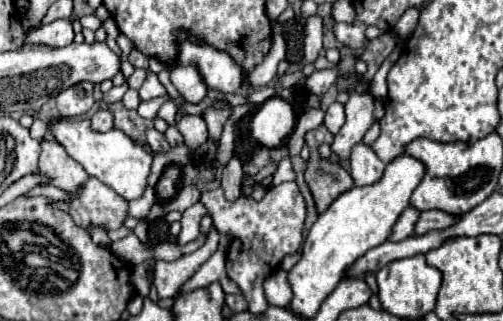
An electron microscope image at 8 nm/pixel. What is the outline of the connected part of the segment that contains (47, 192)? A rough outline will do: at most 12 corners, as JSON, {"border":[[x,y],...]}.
{"border":[[37,186],[26,196],[49,197],[54,201],[68,200],[67,193],[54,186]]}

